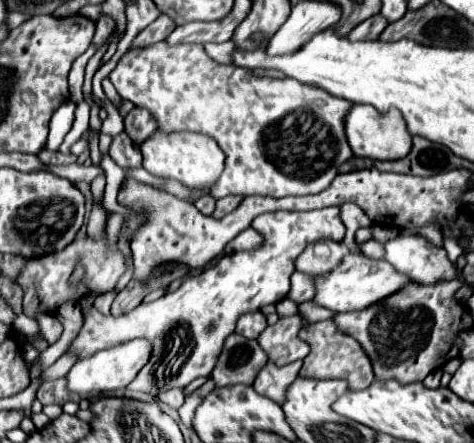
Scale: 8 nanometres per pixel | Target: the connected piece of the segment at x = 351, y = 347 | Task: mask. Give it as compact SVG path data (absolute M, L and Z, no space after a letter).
M320 321L312 323L306 331L306 343L310 345L310 355L304 359L304 365L300 369L300 377L308 379L346 379L352 389L366 389L374 381L374 371L368 355L364 353L362 345L348 337L346 333L340 333L336 329L336 323L332 321Z

